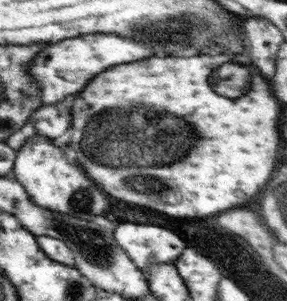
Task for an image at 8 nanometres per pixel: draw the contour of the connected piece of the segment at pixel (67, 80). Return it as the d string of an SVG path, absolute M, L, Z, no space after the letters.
M86 34L86 36L68 38L64 42L48 46L36 58L32 66L32 76L38 80L40 84L38 87L42 88L42 102L54 104L64 100L68 94L82 90L88 84L88 80L92 80L96 74L104 72L106 68L150 58L152 54L156 54L156 50L148 48L148 44L142 44L138 40L126 40L116 34Z

